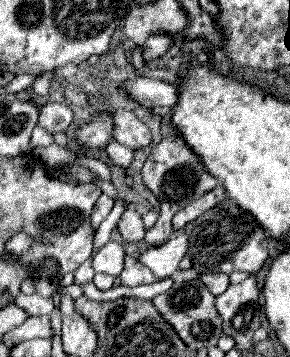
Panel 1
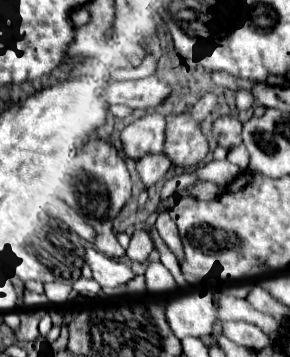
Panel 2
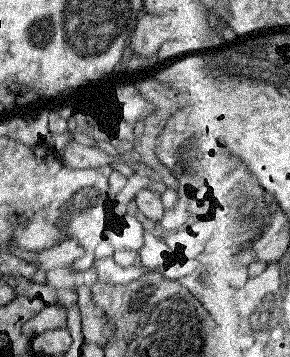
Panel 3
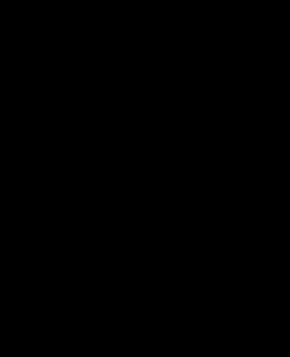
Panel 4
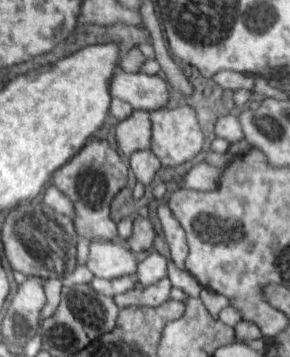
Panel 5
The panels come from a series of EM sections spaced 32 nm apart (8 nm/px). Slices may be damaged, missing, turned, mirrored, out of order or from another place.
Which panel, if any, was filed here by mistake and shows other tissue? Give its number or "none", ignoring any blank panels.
none

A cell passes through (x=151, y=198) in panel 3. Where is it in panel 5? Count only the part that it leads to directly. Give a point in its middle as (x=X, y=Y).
(x=144, y=232)

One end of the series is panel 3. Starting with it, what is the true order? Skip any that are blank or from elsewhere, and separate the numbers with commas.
3, 1, 2, 5

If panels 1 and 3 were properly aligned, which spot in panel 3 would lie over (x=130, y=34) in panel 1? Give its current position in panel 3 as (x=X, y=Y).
(x=140, y=43)

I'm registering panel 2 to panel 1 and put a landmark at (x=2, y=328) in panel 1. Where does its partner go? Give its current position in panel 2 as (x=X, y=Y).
(x=275, y=313)

